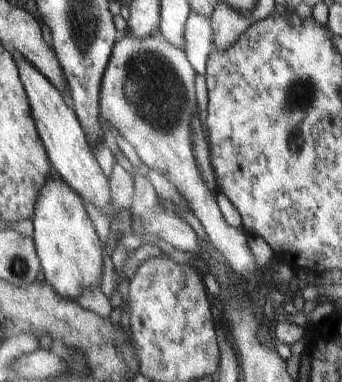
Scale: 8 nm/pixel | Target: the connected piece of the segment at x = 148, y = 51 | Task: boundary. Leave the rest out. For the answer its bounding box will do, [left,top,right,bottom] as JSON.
[99,34,259,283]

